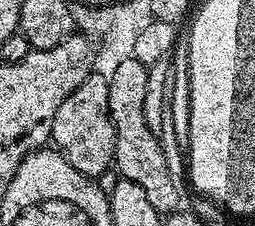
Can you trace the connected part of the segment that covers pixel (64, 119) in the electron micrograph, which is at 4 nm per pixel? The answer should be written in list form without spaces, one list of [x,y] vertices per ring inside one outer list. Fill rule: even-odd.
[[[107,75],[87,76],[82,82],[82,86],[78,86],[78,90],[74,90],[70,94],[70,98],[66,98],[66,102],[62,102],[62,106],[58,106],[58,110],[54,114],[51,143],[54,145],[55,151],[60,152],[62,158],[66,158],[66,162],[70,162],[70,166],[74,166],[74,170],[78,170],[78,174],[83,176],[100,178],[107,168],[113,167],[114,122],[110,118],[110,86]]]

